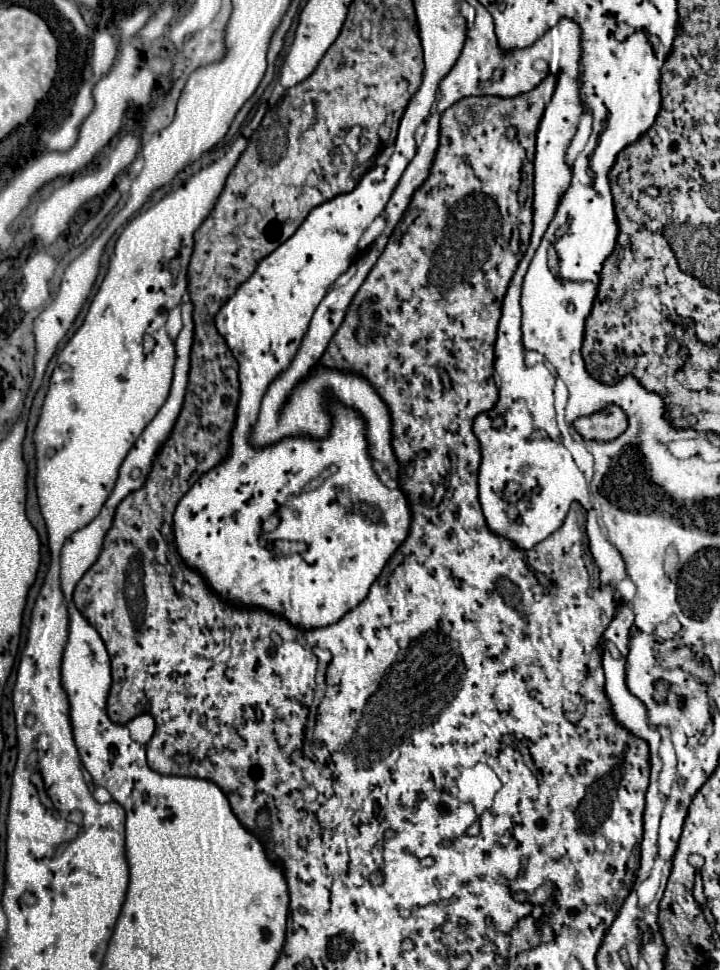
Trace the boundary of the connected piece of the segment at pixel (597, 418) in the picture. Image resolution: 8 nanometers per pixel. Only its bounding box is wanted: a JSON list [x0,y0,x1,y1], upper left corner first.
[575,404,627,440]

